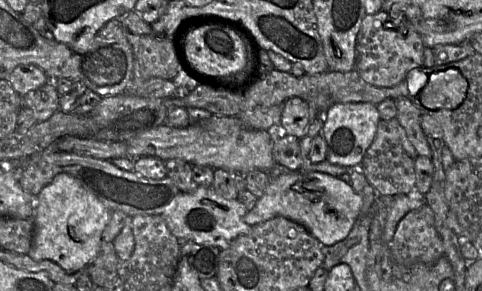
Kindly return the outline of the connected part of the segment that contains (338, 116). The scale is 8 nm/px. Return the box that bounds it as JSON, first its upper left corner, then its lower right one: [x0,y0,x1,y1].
[322,102,381,168]

